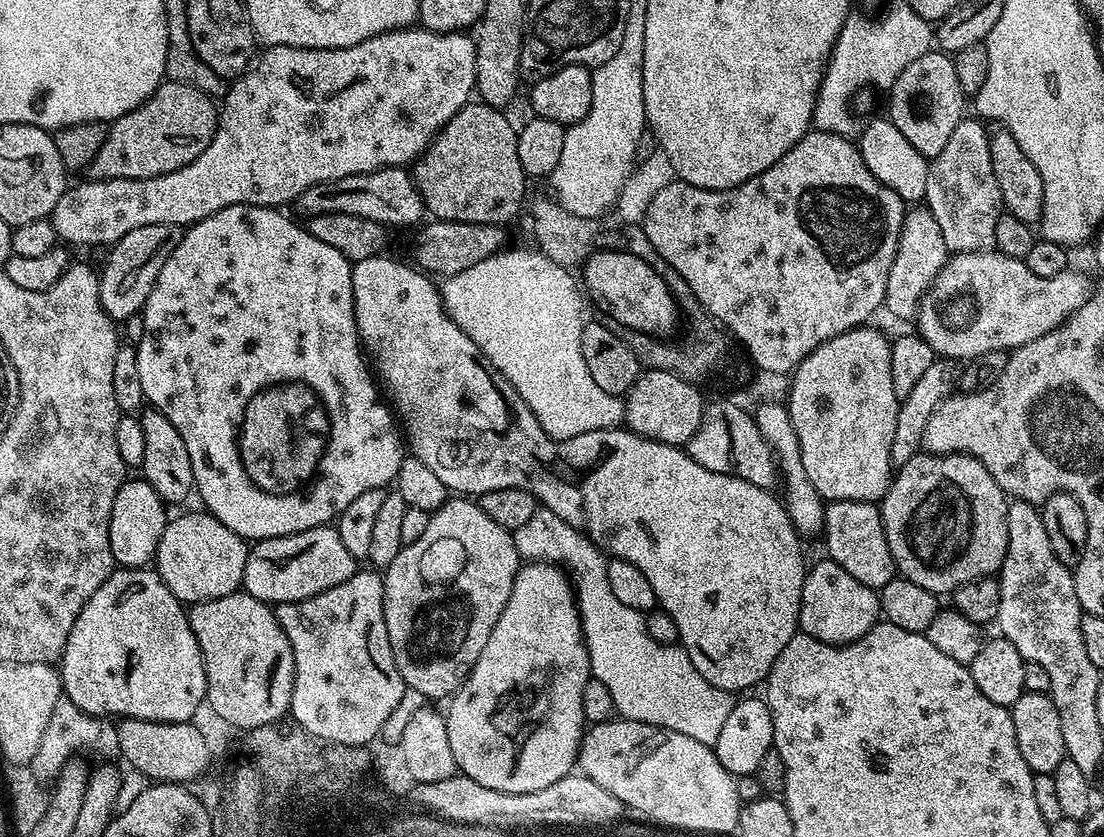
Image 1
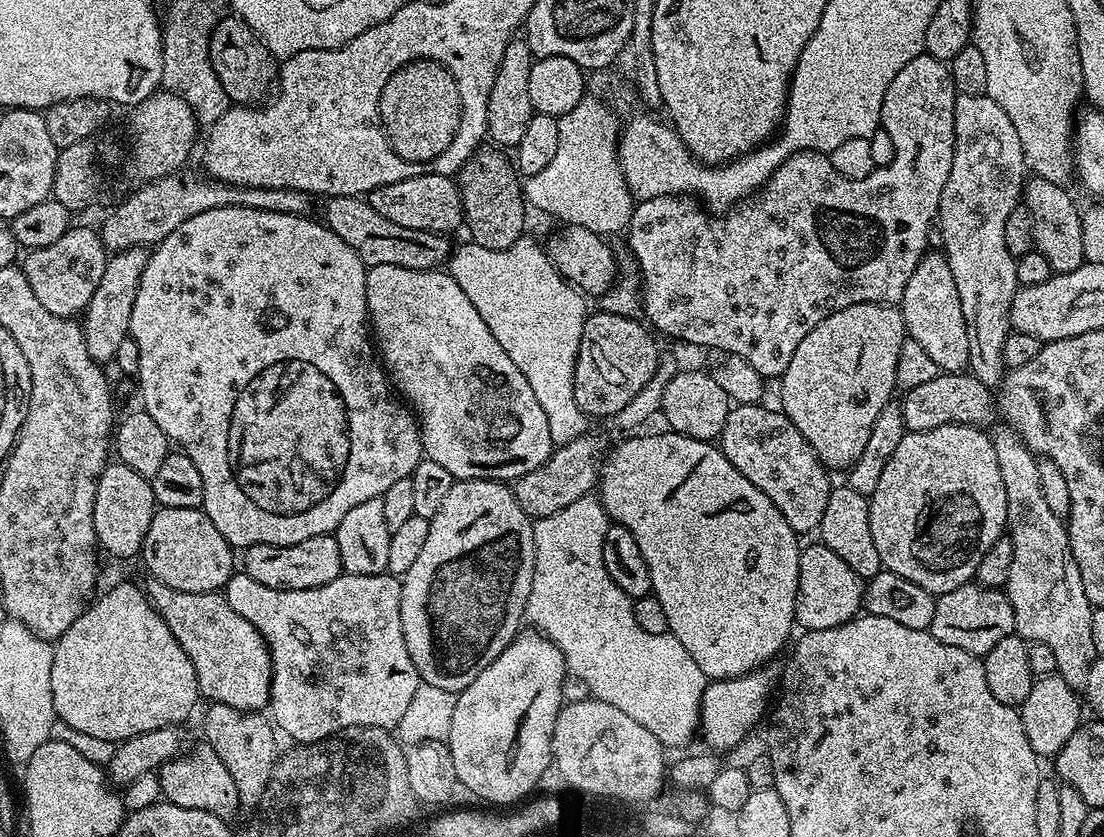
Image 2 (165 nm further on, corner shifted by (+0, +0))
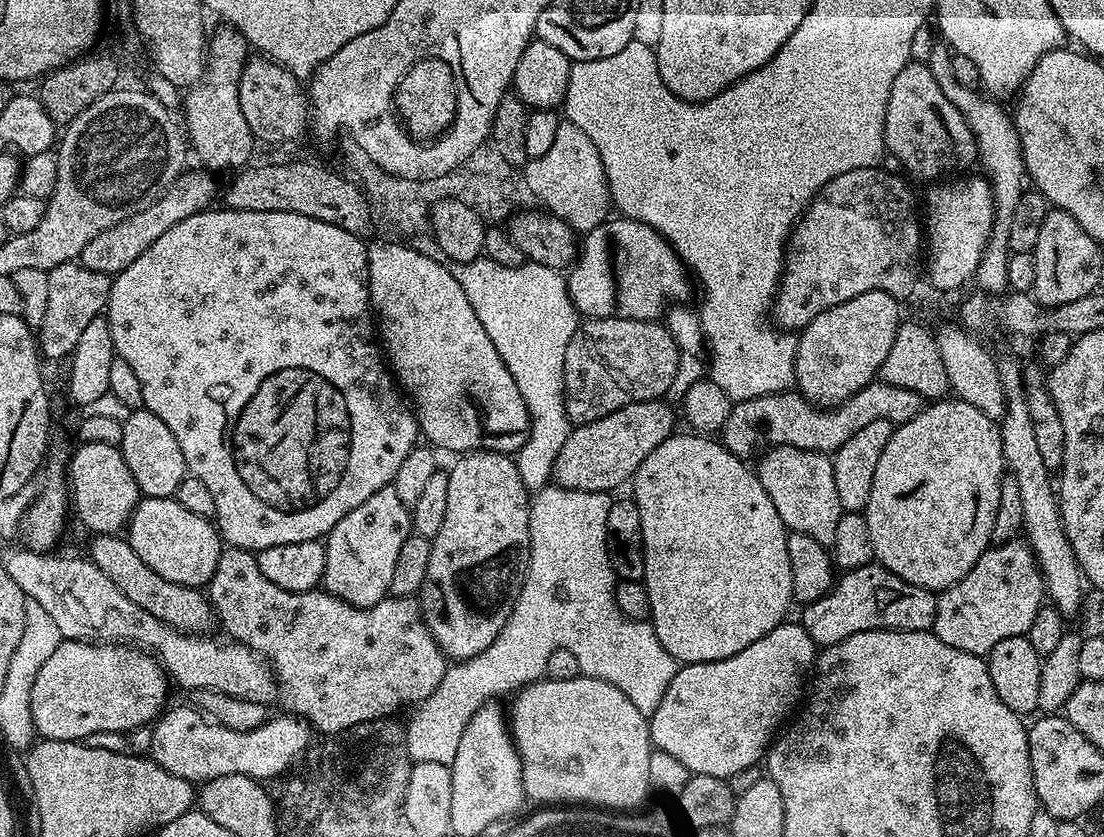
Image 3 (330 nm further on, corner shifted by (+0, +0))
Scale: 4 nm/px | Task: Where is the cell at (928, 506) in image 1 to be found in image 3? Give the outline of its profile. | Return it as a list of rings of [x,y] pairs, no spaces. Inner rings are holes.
[[[941,398],[929,403],[910,422],[899,425],[893,431],[890,442],[886,442],[886,450],[882,450],[882,458],[878,458],[878,466],[874,470],[874,486],[870,489],[870,502],[864,508],[863,516],[866,518],[866,526],[870,530],[870,542],[872,543],[872,555],[884,568],[889,568],[898,578],[910,582],[914,586],[930,588],[939,594],[945,588],[954,586],[978,562],[978,558],[992,544],[992,531],[994,530],[994,514],[998,514],[998,502],[1000,501],[1000,481],[1006,475],[1006,465],[1002,454],[1002,438],[1000,437],[1000,424],[997,421],[986,418],[982,410],[970,406],[970,402],[955,398]]]

